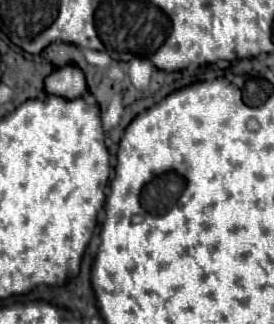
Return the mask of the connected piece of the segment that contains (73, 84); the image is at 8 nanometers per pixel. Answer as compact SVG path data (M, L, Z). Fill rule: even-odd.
M66 64L62 68L56 68L46 80L44 80L46 92L56 94L68 100L80 98L86 90L86 78L84 72L76 64Z

